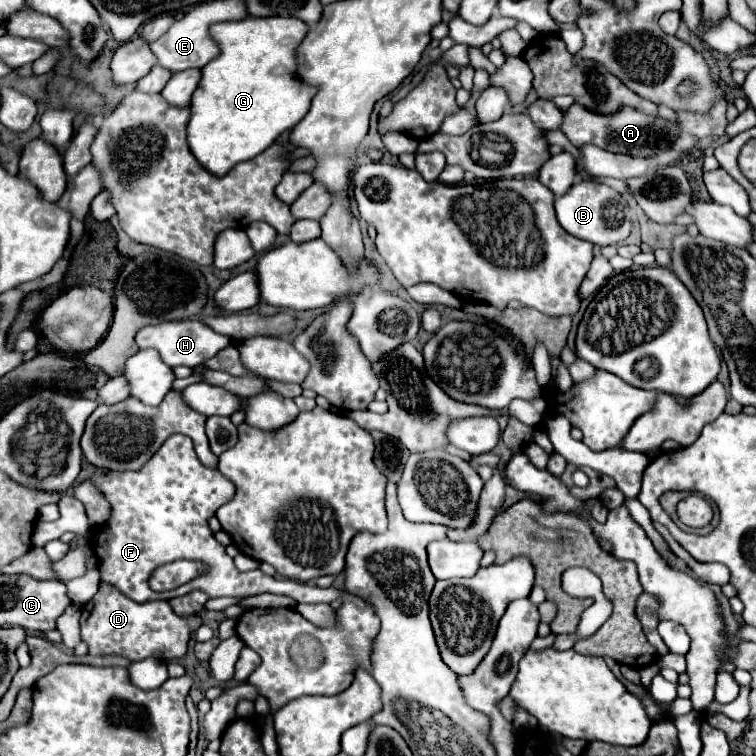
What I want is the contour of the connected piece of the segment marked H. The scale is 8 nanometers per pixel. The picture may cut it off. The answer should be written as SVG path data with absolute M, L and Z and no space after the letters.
M178 320L178 322L156 324L156 326L144 326L136 334L136 344L140 350L156 348L160 358L164 360L164 364L170 364L170 368L174 368L174 366L194 368L194 366L200 366L204 360L212 358L222 348L234 346L234 340L230 336L220 336L218 332L212 332L212 328L208 328L206 324L202 324L198 320Z

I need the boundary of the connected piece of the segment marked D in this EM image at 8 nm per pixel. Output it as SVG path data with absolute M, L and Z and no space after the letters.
M100 584L98 594L82 606L80 630L82 640L88 644L88 654L92 656L124 656L130 662L146 660L150 656L158 660L182 658L188 650L192 632L200 626L198 616L176 616L168 602L144 602L138 604L124 596L110 584Z

